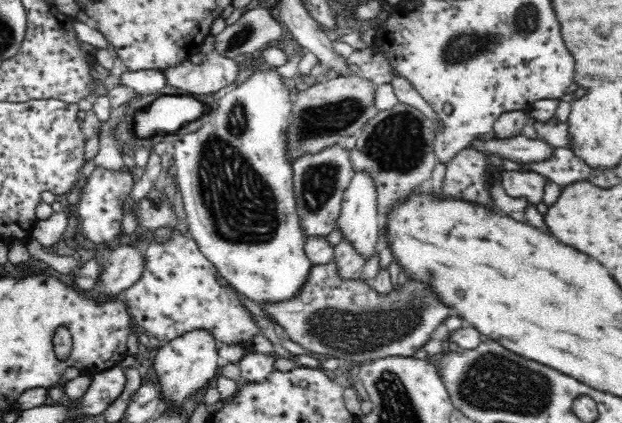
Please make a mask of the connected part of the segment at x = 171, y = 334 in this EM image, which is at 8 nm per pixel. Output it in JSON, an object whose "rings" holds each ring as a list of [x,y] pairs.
{"rings":[[[177,231],[173,233],[172,242],[159,244],[151,242],[145,249],[145,269],[136,283],[125,290],[120,296],[127,301],[126,307],[132,316],[133,322],[141,331],[147,335],[156,337],[159,341],[170,342],[181,337],[184,333],[193,330],[205,330],[215,338],[215,344],[222,346],[243,346],[249,347],[252,339],[259,333],[259,329],[249,316],[249,311],[245,309],[239,297],[235,295],[234,289],[230,285],[219,285],[215,277],[215,266],[201,254],[199,246],[191,238],[190,233],[180,235]]]}

